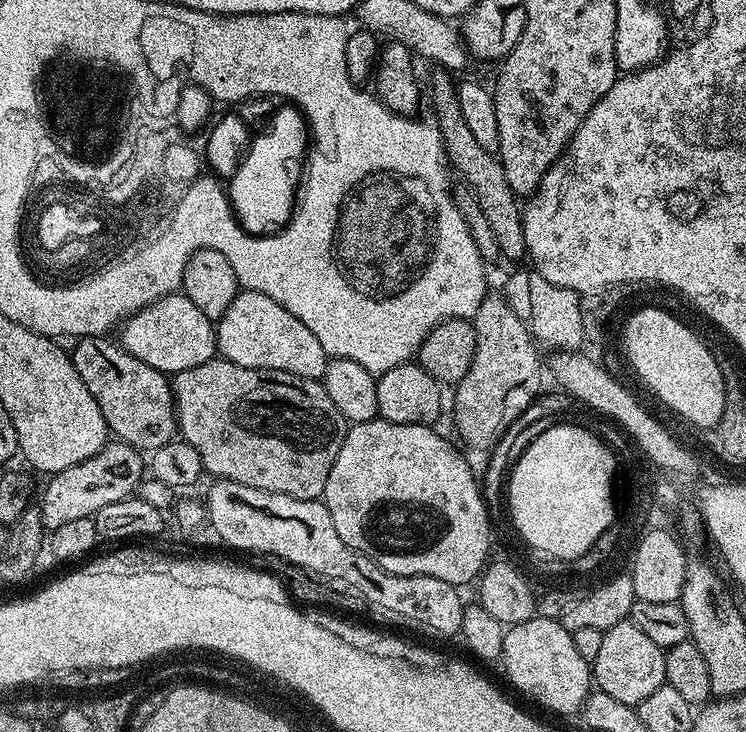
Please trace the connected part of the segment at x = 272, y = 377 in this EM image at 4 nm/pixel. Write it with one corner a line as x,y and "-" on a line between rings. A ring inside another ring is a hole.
213,358
202,362
202,366
190,366
190,370
175,373
170,380
172,386
172,403
176,406
176,427
179,435
194,450
198,450
198,458
202,458
205,473
216,480
242,482
242,486
254,486
254,490
266,490
274,494
286,494
299,500
320,500
326,490
326,478
330,478
330,466
334,466
334,458
338,458
338,450
342,450
342,442
346,431
346,421
338,414
338,406
330,402
330,394
326,394
320,380
307,380
294,374
286,374
278,370
265,368
243,368
223,358

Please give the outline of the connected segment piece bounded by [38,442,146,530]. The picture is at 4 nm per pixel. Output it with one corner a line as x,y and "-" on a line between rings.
119,442
105,444
98,454
86,458
86,462
78,462
78,466
70,466
49,479
52,481
45,486
44,497
38,501
45,529
51,530
78,518
95,517
106,506
129,499
145,476
146,460
137,449

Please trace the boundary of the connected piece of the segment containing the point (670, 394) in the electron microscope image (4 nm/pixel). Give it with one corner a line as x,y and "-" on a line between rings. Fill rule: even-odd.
640,308
624,324
624,352
632,363
640,380
669,408
677,412
684,420
697,424
701,430
713,428
722,418
722,410
726,406
726,390
724,389
725,369
720,369
716,356
683,324
675,320
668,312
660,308

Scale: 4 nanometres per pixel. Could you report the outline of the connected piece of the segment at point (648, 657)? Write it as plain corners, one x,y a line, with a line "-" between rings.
631,619
618,622
618,626
607,628
603,634
598,658
590,662
595,687
601,692
610,694
610,698
618,698
618,702
633,706
640,705
646,698
650,698
650,694
654,694
654,690
658,690
666,683
665,649
660,648
658,642
652,641
645,632
638,630
638,626
634,626

